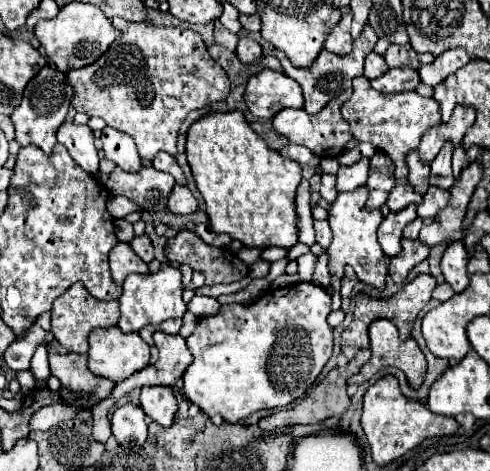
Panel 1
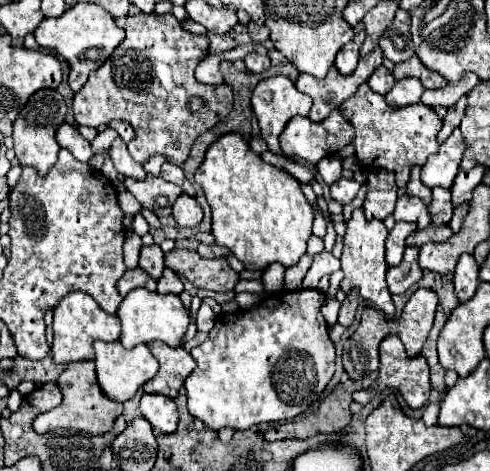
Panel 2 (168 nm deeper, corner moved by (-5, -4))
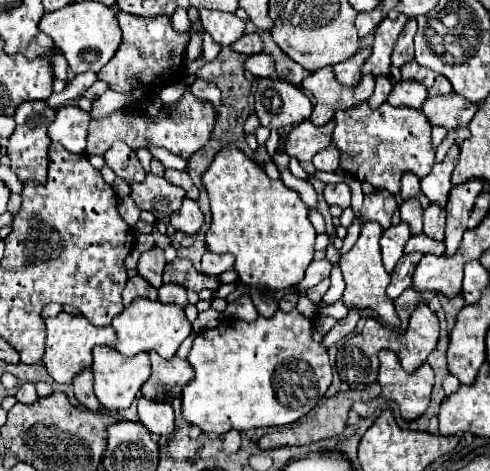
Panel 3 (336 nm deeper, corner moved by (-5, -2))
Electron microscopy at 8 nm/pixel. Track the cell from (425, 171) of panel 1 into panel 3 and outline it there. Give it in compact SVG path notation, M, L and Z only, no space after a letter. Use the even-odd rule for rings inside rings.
M405 172L403 178L401 178L401 192L399 194L401 194L403 200L407 200L407 198L423 200L425 198L421 194L421 188L419 188L419 178L415 174L409 174L409 172Z

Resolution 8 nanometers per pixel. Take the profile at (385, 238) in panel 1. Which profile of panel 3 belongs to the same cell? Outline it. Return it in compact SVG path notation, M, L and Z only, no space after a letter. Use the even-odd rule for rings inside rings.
M405 222L397 224L397 226L391 226L383 232L381 236L381 252L383 252L383 266L385 270L391 274L395 264L399 262L399 258L403 256L403 246L405 242L409 240L411 232L409 232L409 226Z

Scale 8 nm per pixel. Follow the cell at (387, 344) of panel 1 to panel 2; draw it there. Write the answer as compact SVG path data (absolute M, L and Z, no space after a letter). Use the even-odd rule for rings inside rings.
M387 336L379 346L381 366L377 384L381 388L397 388L411 408L421 408L429 400L429 366L419 354L409 358L397 336Z

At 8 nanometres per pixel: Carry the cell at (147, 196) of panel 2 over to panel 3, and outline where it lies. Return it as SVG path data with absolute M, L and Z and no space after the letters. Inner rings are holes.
M147 174L143 182L129 182L131 198L141 210L155 214L159 222L167 220L175 210L181 208L185 190L165 182L163 176Z

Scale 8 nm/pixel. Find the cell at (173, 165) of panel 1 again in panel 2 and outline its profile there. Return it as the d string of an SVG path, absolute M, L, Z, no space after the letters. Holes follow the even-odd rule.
M165 162L165 164L161 166L161 178L165 178L167 182L173 182L173 184L177 184L177 186L181 186L185 194L195 196L195 190L193 190L191 182L185 178L185 174L183 174L181 166L175 166L175 164Z

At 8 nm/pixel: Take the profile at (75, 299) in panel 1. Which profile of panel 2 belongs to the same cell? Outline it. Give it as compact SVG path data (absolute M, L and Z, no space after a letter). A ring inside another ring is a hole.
M71 292L55 306L55 312L53 312L53 334L55 334L53 344L51 344L53 360L57 364L91 360L95 356L93 342L95 340L113 342L119 338L119 332L121 332L121 322L117 320L117 316L103 312L101 306L89 294Z

